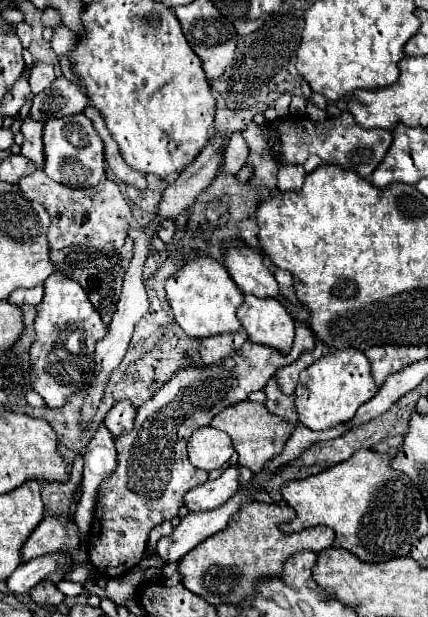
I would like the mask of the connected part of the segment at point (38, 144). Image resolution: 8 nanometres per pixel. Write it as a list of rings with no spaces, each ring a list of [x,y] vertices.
[[[30,115],[22,123],[22,135],[24,135],[22,155],[34,161],[38,167],[42,167],[42,127],[44,123],[32,119]]]

